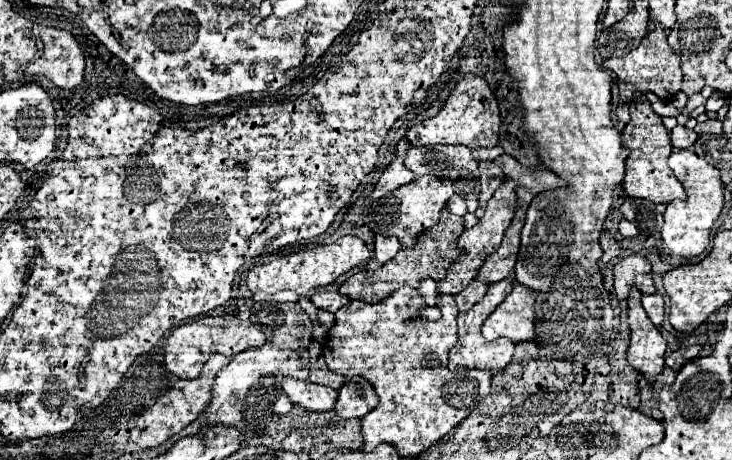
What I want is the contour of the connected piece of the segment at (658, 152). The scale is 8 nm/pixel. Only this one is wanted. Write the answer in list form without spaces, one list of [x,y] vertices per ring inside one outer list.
[[[636,94],[630,104],[630,122],[622,130],[622,142],[630,150],[630,156],[626,158],[626,176],[622,182],[622,188],[630,198],[646,198],[654,204],[660,202],[672,202],[674,198],[686,198],[686,190],[676,180],[672,170],[668,168],[668,156],[672,154],[670,144],[670,132],[664,128],[662,118],[652,110],[650,102]]]

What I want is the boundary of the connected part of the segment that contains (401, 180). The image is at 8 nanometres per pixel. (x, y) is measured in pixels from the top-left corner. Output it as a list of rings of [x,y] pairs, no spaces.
[[[400,156],[398,160],[394,160],[392,164],[388,164],[384,168],[384,172],[382,172],[382,176],[380,176],[380,180],[378,180],[378,184],[376,184],[374,192],[372,192],[372,198],[376,200],[376,198],[388,194],[390,190],[394,190],[394,188],[398,188],[402,184],[408,184],[412,180],[414,180],[414,174],[404,166],[402,156]]]

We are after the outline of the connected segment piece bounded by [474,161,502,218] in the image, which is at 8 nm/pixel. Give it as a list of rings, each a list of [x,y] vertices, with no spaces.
[[[482,161],[478,164],[481,190],[478,208],[476,208],[476,212],[474,212],[478,218],[482,218],[482,214],[484,214],[484,210],[486,210],[486,202],[490,200],[490,196],[494,194],[494,190],[500,186],[502,170],[493,164],[492,161]]]

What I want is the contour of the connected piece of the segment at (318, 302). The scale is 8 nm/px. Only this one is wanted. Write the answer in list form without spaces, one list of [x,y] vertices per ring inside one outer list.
[[[316,290],[310,296],[310,300],[316,308],[324,308],[328,312],[336,312],[338,308],[342,308],[348,302],[348,298],[342,296],[338,290]]]

